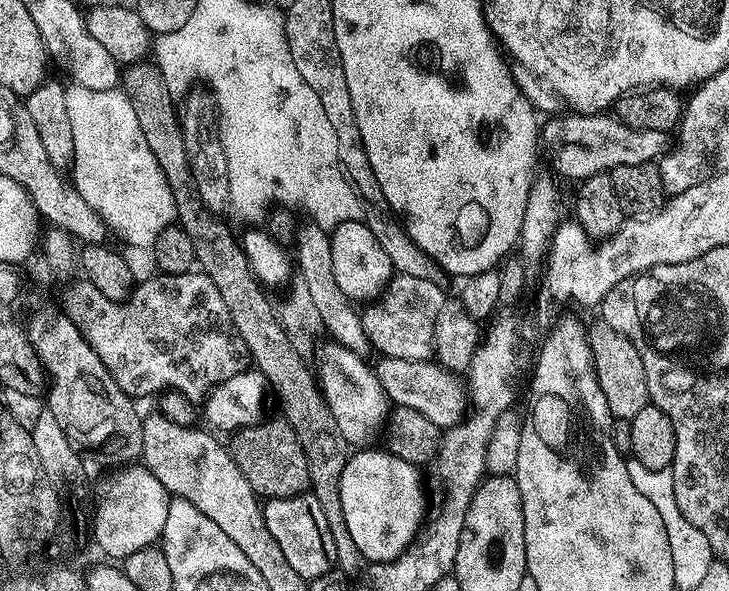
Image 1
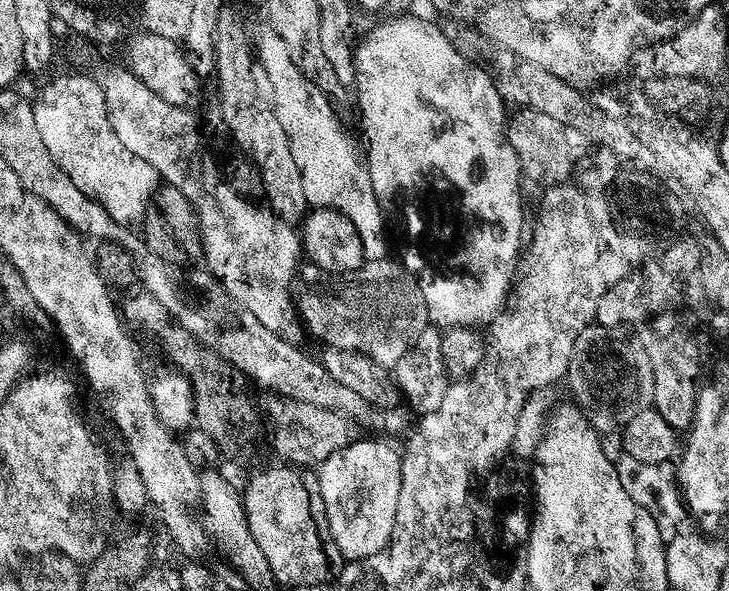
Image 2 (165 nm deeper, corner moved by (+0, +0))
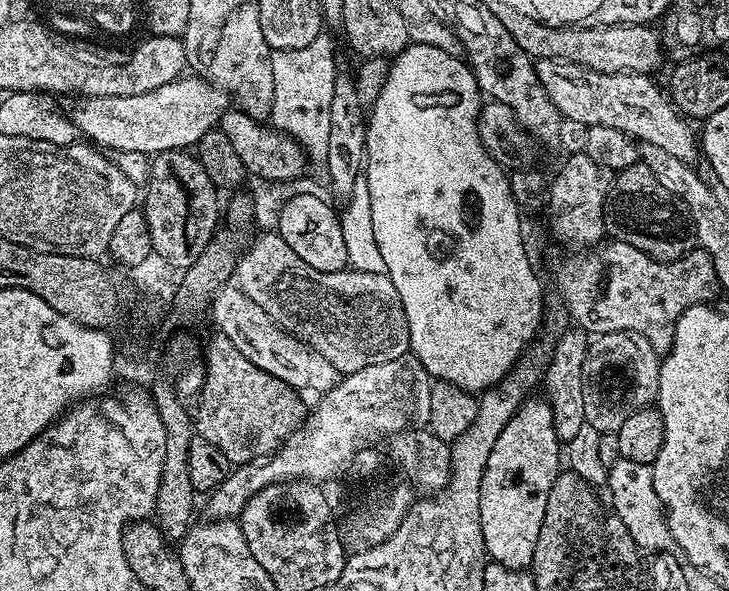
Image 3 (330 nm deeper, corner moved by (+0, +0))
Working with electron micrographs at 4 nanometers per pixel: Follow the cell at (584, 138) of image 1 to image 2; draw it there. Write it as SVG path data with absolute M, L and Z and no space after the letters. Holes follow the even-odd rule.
M516 108L507 117L506 131L508 145L518 154L520 170L525 181L551 186L563 184L573 179L576 163L588 153L590 141L579 130L571 126L562 126L555 118L541 114L539 110Z

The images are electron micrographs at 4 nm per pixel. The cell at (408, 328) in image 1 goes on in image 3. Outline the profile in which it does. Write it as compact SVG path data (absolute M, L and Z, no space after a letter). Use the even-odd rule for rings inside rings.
M261 231L258 236L260 237L258 237L249 248L247 245L246 251L241 255L240 261L236 264L234 284L235 287L242 289L246 294L246 298L250 298L256 302L278 327L282 330L286 330L292 336L297 336L301 342L308 344L318 354L322 354L322 358L326 358L326 362L330 362L330 366L334 366L342 374L357 372L358 370L362 370L362 366L374 366L375 364L398 360L409 355L410 349L408 346L408 323L406 322L406 314L402 310L402 300L398 298L398 290L394 290L394 282L390 282L390 278L387 274L384 272L366 274L365 272L354 272L351 270L342 272L319 272L318 270L314 270L314 266L306 266L306 262L302 262L302 258L298 258L298 254L294 254L294 250L290 250L290 246L286 246L286 242L280 237L279 231Z

